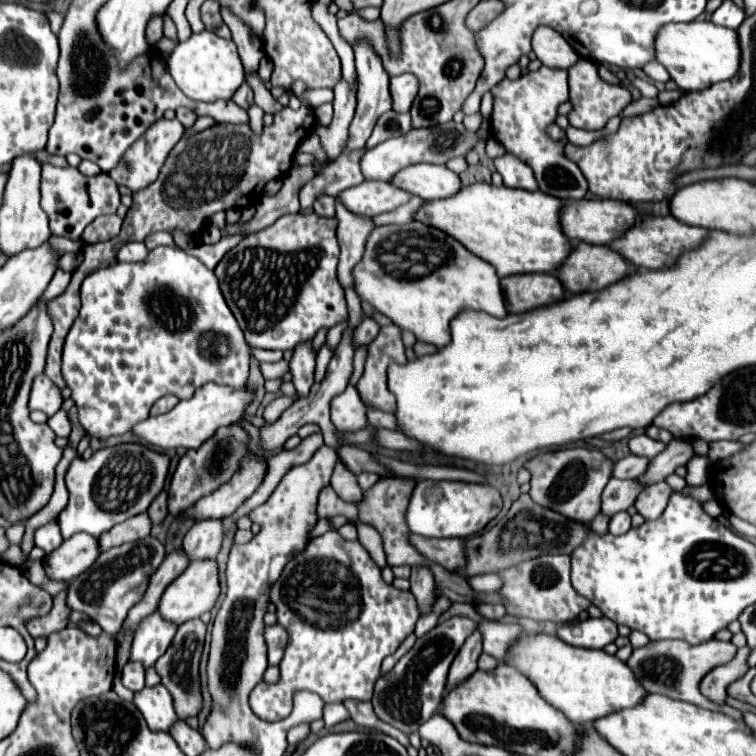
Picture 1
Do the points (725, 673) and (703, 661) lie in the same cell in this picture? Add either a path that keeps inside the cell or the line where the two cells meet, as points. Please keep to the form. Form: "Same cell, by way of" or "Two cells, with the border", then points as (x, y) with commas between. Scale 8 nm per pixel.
Two cells, with the border (725, 703), (720, 704), (706, 698), (699, 689), (699, 685), (701, 679), (710, 670), (732, 660), (736, 655), (737, 649)

